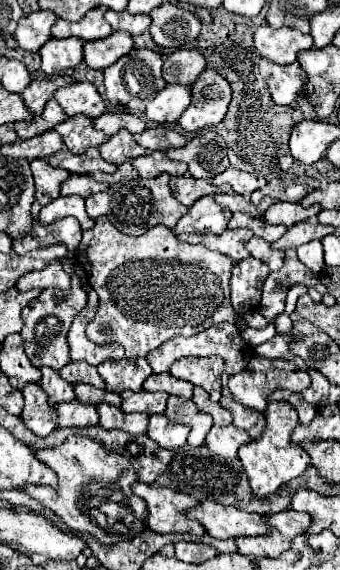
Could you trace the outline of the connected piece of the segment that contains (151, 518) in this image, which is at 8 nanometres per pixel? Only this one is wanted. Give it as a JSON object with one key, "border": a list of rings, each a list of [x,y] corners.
{"border":[[[139,480],[131,488],[147,504],[147,518],[143,522],[149,530],[157,534],[173,534],[173,532],[189,532],[197,536],[205,534],[199,522],[185,516],[185,512],[197,502],[189,494],[175,492],[157,482],[145,484]]]}

